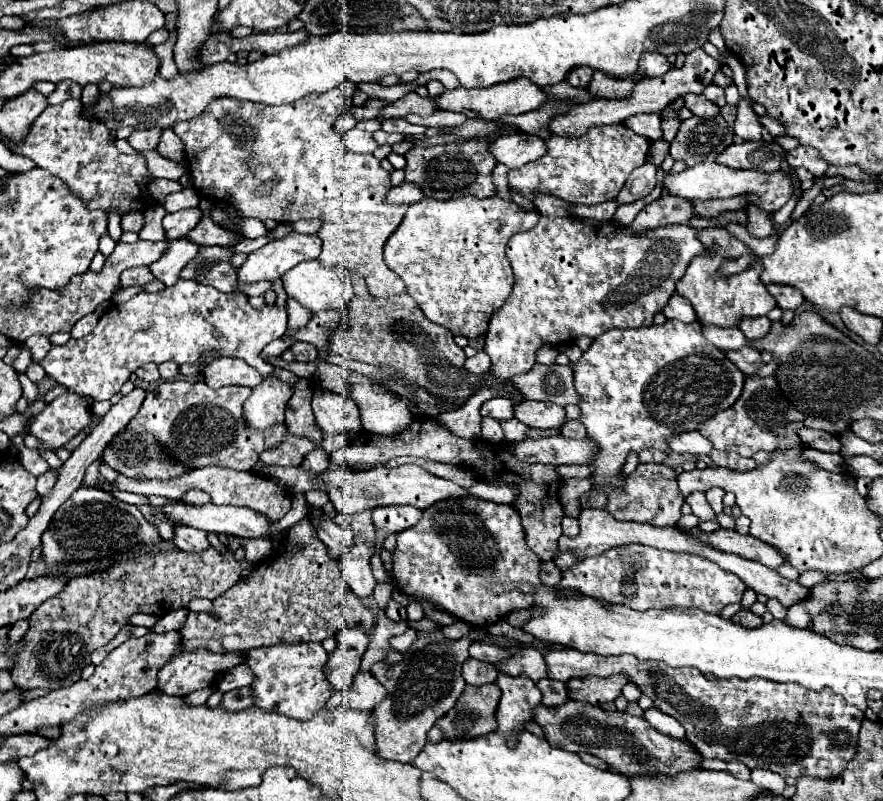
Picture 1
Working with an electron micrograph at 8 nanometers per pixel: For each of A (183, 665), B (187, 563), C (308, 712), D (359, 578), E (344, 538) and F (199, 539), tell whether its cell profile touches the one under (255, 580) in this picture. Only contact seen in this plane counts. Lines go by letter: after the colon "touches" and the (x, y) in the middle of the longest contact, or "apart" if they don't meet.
A: touches (212, 651)
B: touches (235, 583)
C: touches (283, 642)
D: touches (348, 584)
E: touches (327, 550)
F: apart

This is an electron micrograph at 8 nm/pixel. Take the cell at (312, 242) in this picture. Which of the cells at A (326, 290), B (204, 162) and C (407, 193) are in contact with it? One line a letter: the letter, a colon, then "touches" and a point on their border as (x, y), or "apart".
A: touches (296, 264)
B: touches (321, 245)
C: apart

